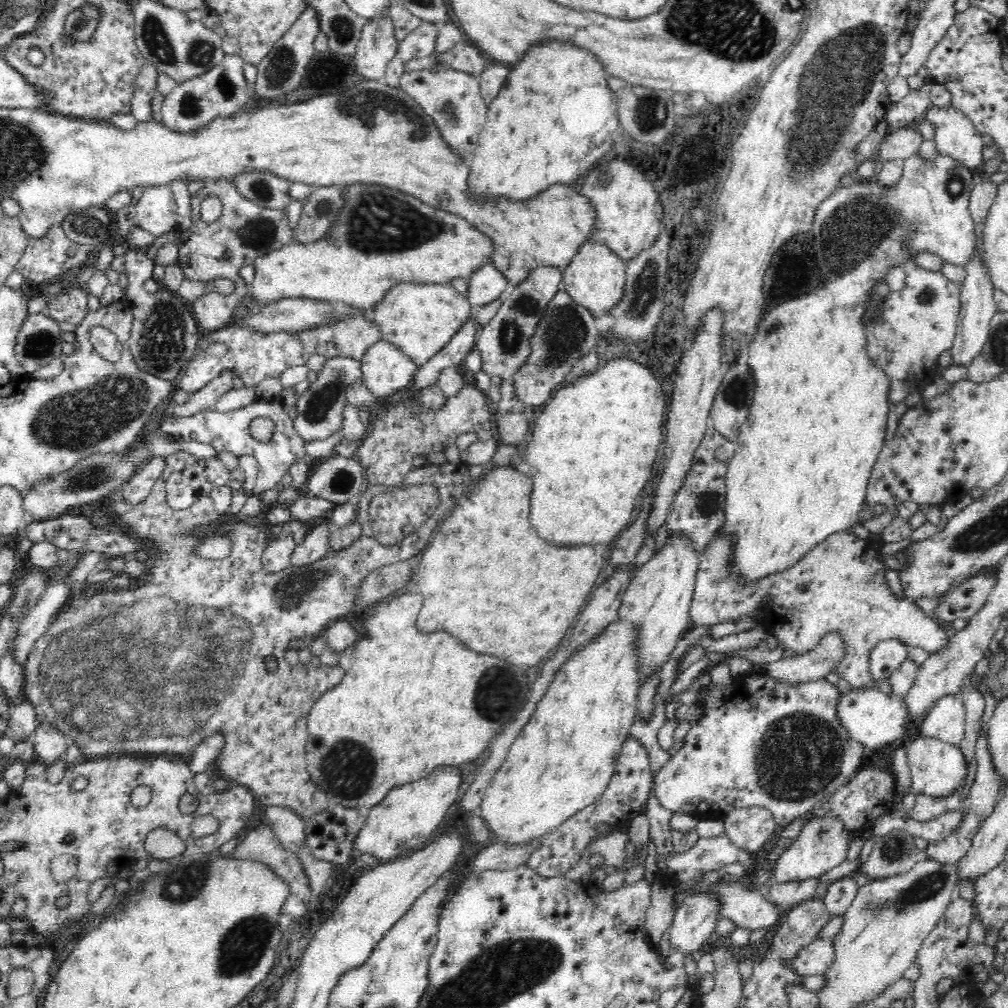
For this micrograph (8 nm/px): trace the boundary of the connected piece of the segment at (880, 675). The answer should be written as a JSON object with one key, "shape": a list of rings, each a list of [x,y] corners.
{"shape":[[[884,639],[871,648],[868,672],[875,683],[886,680],[907,657],[906,644],[898,639]]]}

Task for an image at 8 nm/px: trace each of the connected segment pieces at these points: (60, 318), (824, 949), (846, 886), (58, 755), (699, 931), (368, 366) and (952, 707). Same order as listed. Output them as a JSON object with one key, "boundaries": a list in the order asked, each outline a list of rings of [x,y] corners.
{"boundaries":[[[[74,288],[58,296],[55,301],[48,300],[46,313],[52,320],[60,322],[70,322],[76,324],[89,311],[88,290]]],[[[820,938],[797,950],[793,957],[784,957],[779,961],[784,968],[791,970],[794,975],[806,978],[808,975],[823,976],[832,959],[831,939]]],[[[847,875],[836,882],[826,885],[821,894],[821,901],[827,905],[829,916],[840,916],[850,906],[856,896],[858,885],[852,875]]],[[[39,723],[32,732],[31,741],[36,760],[41,765],[50,765],[56,760],[62,759],[70,741],[55,726],[48,723]]],[[[712,891],[688,895],[673,914],[670,944],[682,954],[701,951],[722,916],[722,899]]],[[[384,337],[373,342],[359,362],[361,380],[381,400],[406,388],[418,370],[407,354]]],[[[958,693],[940,696],[918,723],[921,734],[958,746],[965,737],[965,707]]]]}

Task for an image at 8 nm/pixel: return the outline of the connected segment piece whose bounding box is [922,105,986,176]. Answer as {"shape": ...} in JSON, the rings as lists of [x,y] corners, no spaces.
{"shape":[[[930,106],[922,120],[934,126],[934,141],[940,154],[949,156],[961,168],[979,176],[978,168],[984,164],[982,148],[986,140],[972,120],[959,108]]]}

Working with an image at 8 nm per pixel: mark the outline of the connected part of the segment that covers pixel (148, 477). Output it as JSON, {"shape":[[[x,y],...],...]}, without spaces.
{"shape":[[[152,458],[146,464],[142,464],[136,476],[119,489],[123,502],[131,506],[144,502],[162,470],[164,470],[164,458]]]}

